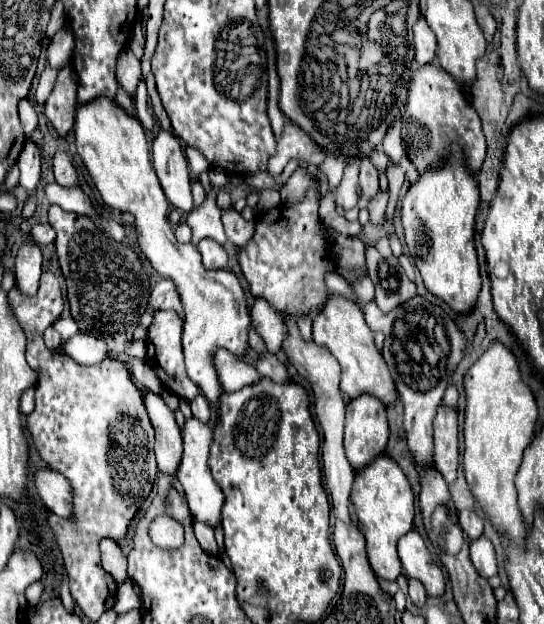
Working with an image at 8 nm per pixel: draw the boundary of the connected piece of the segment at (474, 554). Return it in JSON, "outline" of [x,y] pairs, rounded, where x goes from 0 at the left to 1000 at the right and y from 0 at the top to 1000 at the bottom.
{"outline":[[[884,856],[873,865],[866,865],[866,872],[862,872],[862,894],[866,894],[873,913],[881,917],[881,923],[888,923],[888,926],[914,923],[910,878],[906,878],[903,865],[892,856]]]}

